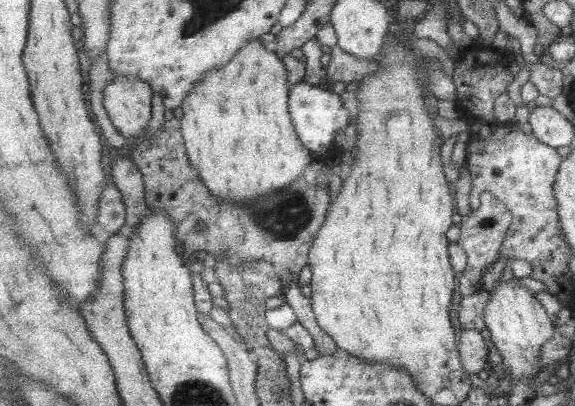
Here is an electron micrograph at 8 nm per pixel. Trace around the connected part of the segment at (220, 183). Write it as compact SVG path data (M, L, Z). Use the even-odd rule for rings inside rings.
M259 40L245 45L233 60L206 74L181 105L183 136L190 161L209 190L228 203L246 203L278 193L308 174L312 152L298 135L289 110L289 71L276 51L270 52Z

